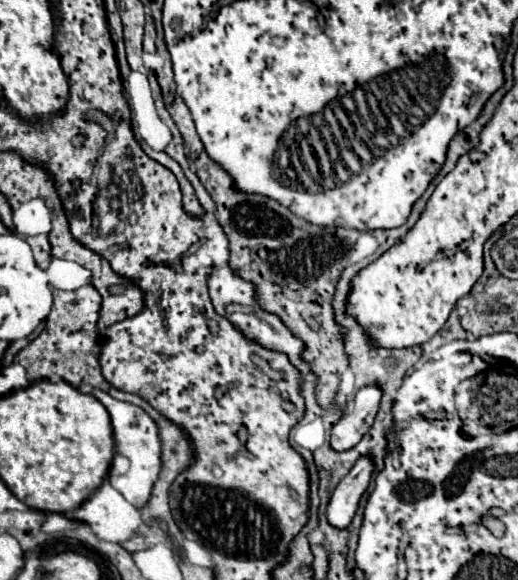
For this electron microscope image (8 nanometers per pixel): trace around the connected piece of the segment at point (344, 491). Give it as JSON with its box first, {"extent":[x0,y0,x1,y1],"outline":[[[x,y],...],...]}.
{"extent":[328,455,374,527],"outline":[[[362,455],[356,465],[352,467],[352,471],[338,483],[338,487],[332,493],[332,499],[328,503],[328,521],[334,527],[348,527],[348,523],[352,521],[356,509],[358,509],[358,501],[362,497],[362,493],[368,489],[372,471],[374,471],[374,459],[372,455]]]}

